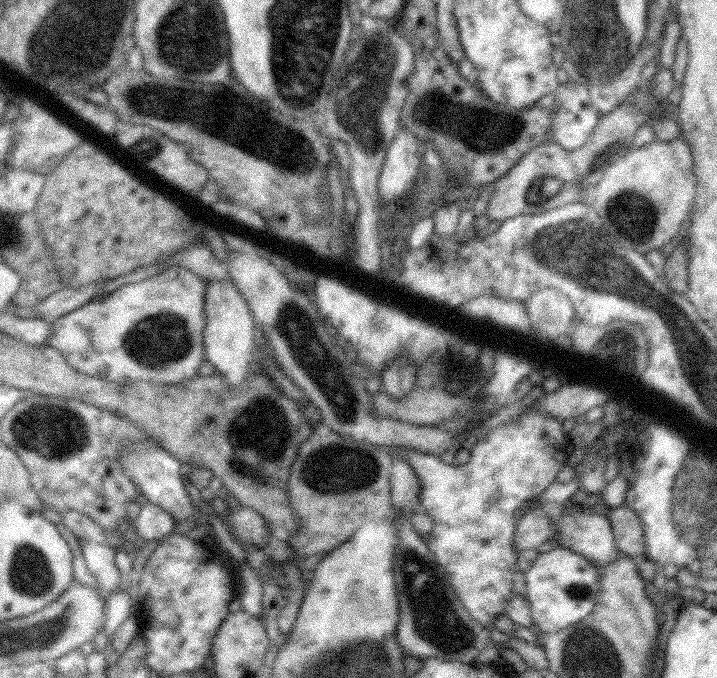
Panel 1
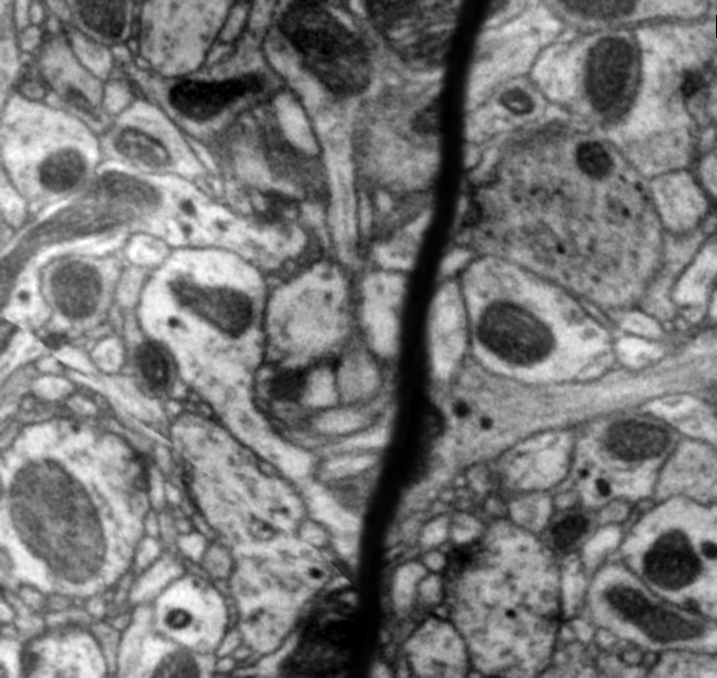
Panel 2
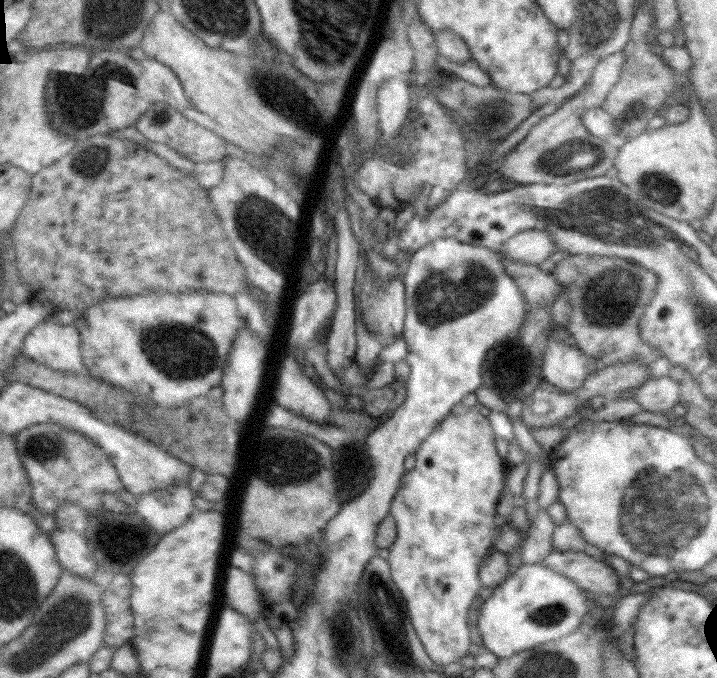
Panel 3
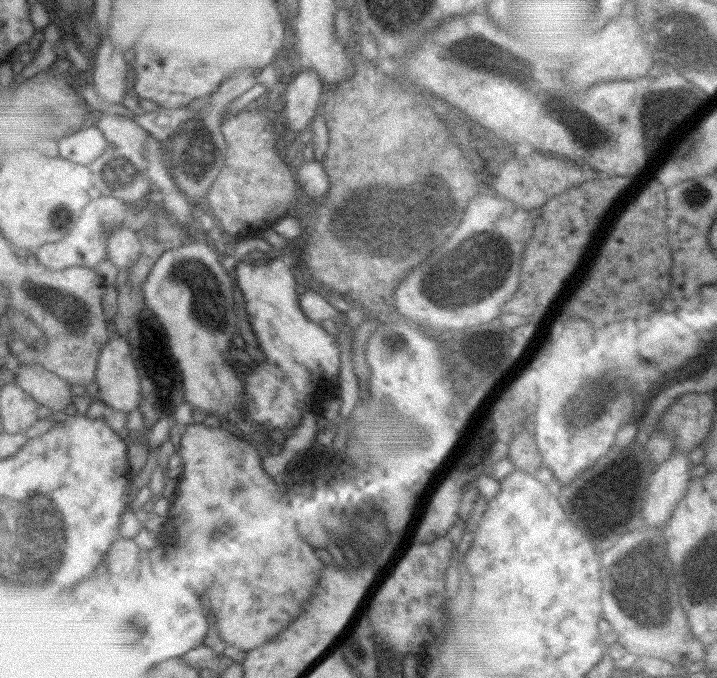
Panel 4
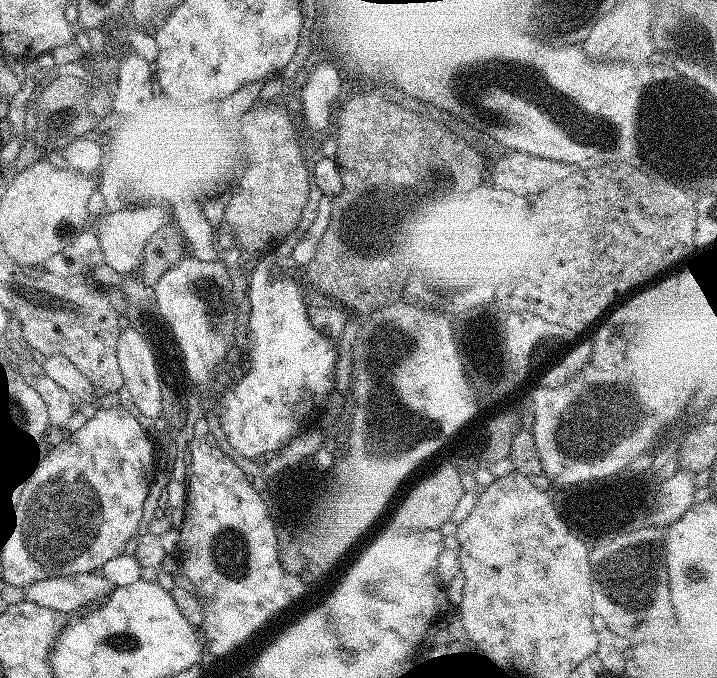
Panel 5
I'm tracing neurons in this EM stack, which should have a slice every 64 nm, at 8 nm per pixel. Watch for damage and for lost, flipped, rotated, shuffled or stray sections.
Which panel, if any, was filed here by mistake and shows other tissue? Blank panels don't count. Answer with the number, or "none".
none

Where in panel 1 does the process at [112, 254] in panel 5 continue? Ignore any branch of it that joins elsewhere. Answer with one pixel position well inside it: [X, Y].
[548, 311]

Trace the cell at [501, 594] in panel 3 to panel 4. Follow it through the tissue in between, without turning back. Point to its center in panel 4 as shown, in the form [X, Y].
[147, 621]

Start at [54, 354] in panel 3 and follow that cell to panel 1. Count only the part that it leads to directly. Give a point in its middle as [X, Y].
[33, 331]

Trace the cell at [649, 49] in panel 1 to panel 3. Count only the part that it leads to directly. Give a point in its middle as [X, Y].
[558, 152]

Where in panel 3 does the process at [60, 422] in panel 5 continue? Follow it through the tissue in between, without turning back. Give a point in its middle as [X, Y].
[661, 394]

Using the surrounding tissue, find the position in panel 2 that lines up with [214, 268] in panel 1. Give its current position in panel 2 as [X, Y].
[460, 254]

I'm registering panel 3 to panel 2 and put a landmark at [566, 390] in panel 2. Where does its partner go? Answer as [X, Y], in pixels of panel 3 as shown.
[129, 396]

